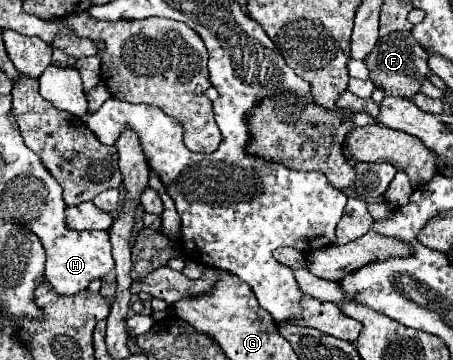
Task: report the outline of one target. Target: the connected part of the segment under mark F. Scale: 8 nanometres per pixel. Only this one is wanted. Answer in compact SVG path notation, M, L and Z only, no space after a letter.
M394 31L386 39L378 39L372 53L366 57L366 65L372 71L372 81L390 91L390 95L414 97L420 83L428 77L428 53L412 39L410 31Z

